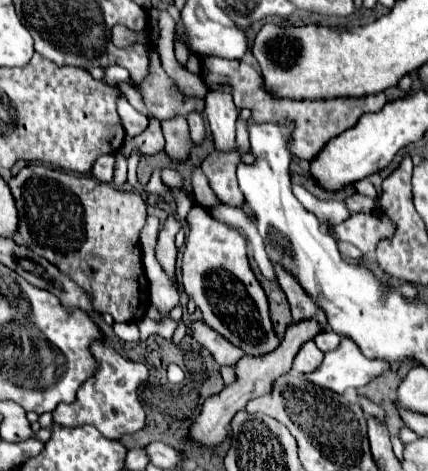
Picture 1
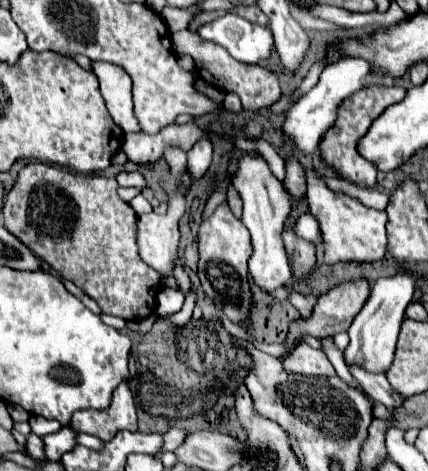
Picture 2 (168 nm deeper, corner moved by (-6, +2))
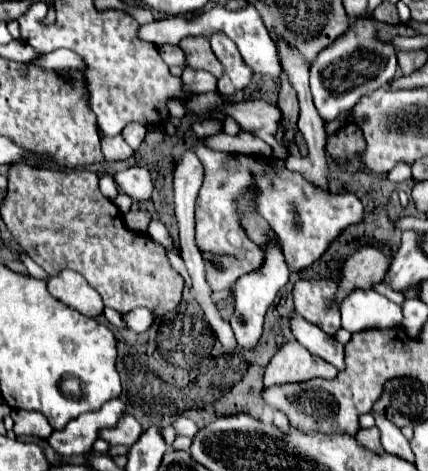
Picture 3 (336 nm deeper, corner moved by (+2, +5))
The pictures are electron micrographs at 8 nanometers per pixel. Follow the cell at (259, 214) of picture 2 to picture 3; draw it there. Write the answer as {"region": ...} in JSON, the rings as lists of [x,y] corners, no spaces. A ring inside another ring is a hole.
{"region":[[[268,238],[266,246],[262,246],[264,250],[264,262],[260,268],[244,274],[238,278],[236,286],[234,286],[234,294],[236,294],[236,308],[234,308],[234,314],[230,318],[230,324],[232,324],[232,330],[236,334],[236,340],[242,348],[254,348],[254,344],[260,340],[262,336],[262,322],[264,322],[264,314],[268,310],[268,306],[274,302],[274,298],[278,296],[280,288],[288,282],[288,276],[290,276],[290,270],[284,262],[284,256],[282,256],[282,250],[278,246],[276,240]]]}

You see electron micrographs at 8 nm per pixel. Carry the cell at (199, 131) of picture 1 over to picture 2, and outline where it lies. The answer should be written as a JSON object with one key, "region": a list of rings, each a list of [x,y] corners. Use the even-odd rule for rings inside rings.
{"region":[[[200,139],[188,151],[188,175],[192,183],[198,183],[206,175],[210,163],[212,163],[212,145],[206,139]]]}

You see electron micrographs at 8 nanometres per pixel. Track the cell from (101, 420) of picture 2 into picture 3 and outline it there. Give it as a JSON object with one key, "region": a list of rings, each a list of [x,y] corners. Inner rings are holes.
{"region":[[[120,414],[120,420],[116,422],[114,428],[100,430],[102,440],[106,440],[108,444],[124,444],[124,446],[132,446],[132,442],[136,442],[140,434],[142,428],[132,414]]]}

